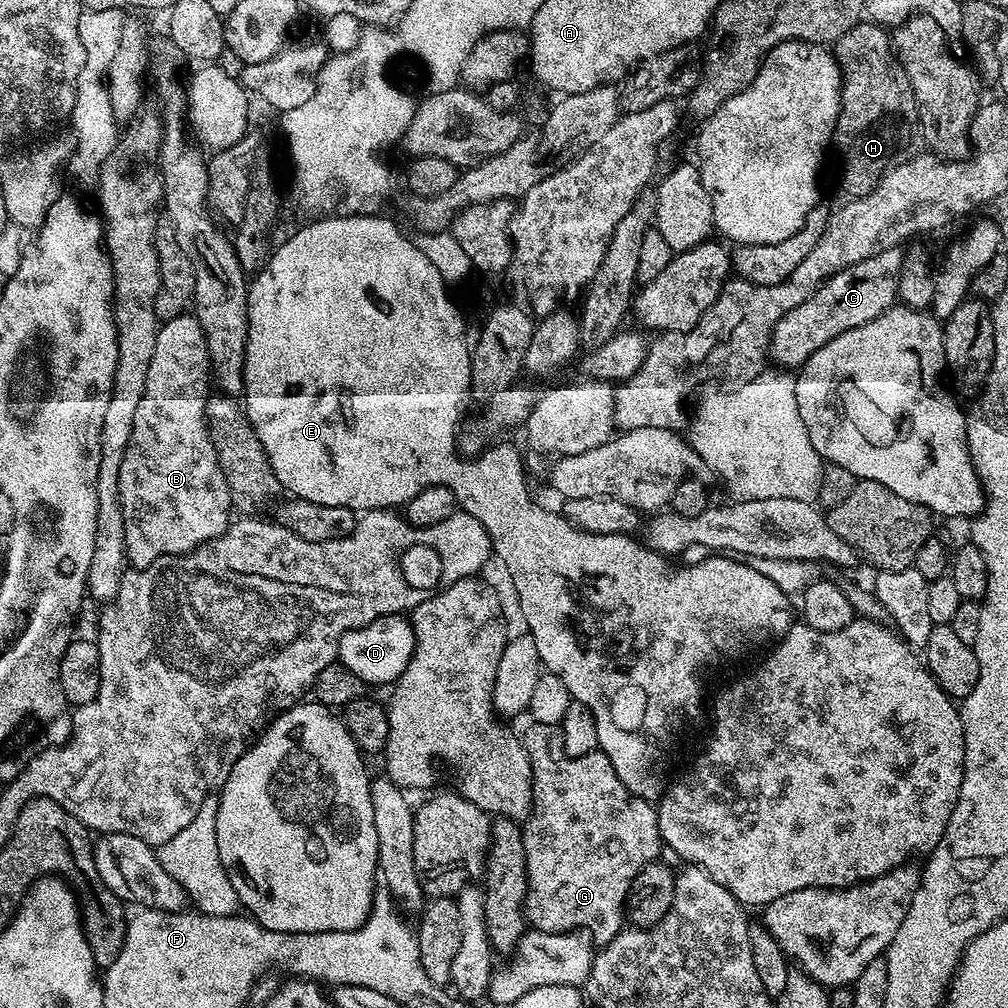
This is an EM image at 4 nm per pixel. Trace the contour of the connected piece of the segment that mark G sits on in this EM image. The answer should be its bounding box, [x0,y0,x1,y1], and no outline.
[522,723,662,946]

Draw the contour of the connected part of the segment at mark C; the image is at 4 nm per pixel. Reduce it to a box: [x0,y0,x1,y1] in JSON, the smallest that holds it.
[771,247,902,369]

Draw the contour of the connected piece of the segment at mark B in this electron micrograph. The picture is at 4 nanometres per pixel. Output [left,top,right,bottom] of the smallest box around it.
[120,314,234,570]

